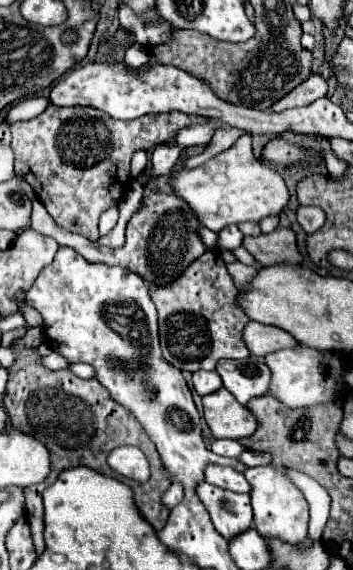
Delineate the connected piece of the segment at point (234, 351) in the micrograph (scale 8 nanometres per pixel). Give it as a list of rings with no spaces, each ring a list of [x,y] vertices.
[[[206,251],[194,259],[174,281],[166,285],[148,285],[150,297],[158,309],[158,331],[164,359],[180,371],[214,369],[224,357],[242,359],[250,353],[242,343],[242,327],[250,321],[230,307],[236,285],[226,269],[226,263],[216,251]]]

